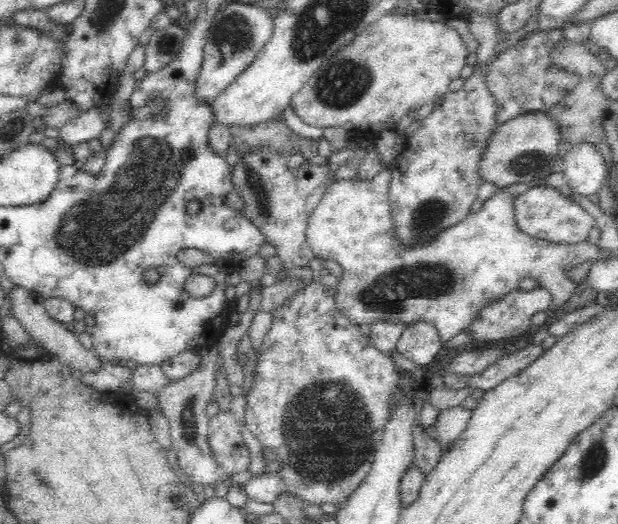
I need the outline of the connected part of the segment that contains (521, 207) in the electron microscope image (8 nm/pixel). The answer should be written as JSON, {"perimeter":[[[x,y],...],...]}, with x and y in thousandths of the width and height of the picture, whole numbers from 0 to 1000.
{"perimeter":[[[882,351],[862,355],[846,370],[838,370],[832,397],[840,437],[879,460],[935,464],[950,458],[960,433],[964,433],[958,410],[948,405],[930,382],[913,374],[895,355]]]}

